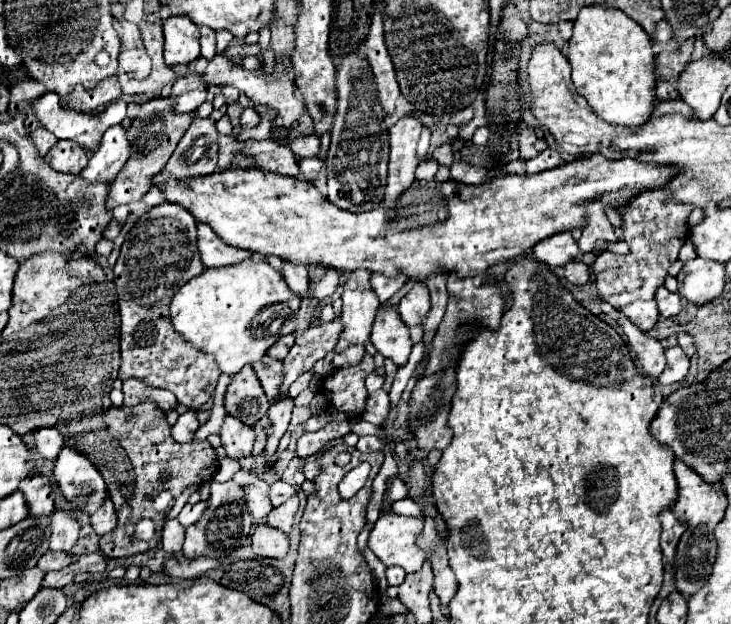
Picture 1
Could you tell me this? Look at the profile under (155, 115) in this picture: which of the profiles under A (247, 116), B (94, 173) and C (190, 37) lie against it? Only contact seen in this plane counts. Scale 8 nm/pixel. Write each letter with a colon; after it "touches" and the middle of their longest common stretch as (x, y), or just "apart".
A: apart
B: touches (126, 159)
C: apart

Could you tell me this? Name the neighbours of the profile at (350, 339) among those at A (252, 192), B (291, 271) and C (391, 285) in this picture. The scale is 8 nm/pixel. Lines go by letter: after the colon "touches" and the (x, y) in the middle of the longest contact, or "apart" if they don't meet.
A: touches (360, 269)
B: apart
C: touches (373, 290)

